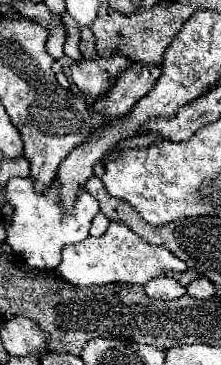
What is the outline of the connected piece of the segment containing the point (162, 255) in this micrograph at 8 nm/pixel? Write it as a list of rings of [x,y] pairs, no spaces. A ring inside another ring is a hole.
[[[111,222],[107,232],[101,238],[87,238],[79,244],[69,244],[63,248],[63,260],[55,272],[75,284],[75,286],[93,286],[93,284],[145,284],[147,280],[159,276],[163,270],[185,272],[189,266],[171,254],[167,248],[149,246],[141,236],[137,236],[129,226],[121,222]]]

